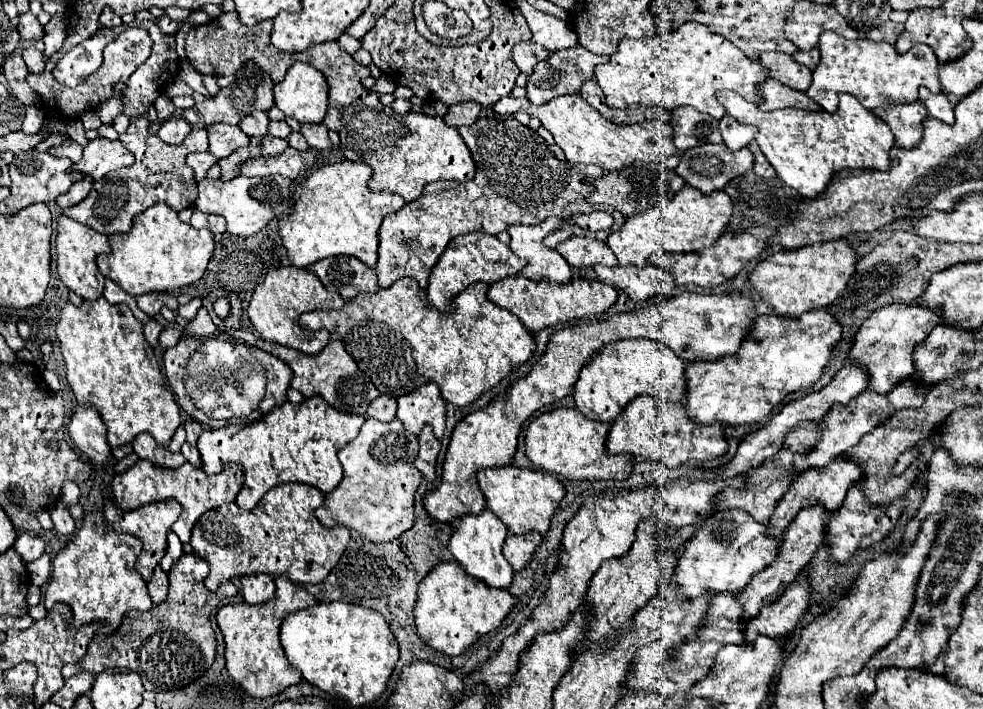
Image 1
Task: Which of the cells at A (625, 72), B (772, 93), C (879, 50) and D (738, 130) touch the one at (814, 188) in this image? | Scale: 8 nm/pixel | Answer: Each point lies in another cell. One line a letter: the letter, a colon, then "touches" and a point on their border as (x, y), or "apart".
A: touches (720, 102)
B: touches (788, 107)
C: touches (839, 101)
D: touches (743, 123)

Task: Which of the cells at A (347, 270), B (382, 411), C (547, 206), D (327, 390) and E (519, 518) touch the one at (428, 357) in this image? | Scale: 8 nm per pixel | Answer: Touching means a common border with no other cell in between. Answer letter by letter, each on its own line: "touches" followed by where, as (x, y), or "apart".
A: touches (362, 292)
B: touches (389, 395)
C: touches (405, 277)
D: touches (359, 367)
E: apart

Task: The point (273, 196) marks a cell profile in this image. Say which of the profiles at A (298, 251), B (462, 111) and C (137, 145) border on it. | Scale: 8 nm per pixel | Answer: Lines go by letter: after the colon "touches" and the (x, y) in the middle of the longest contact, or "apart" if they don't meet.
A: touches (290, 206)
B: apart
C: touches (197, 193)

